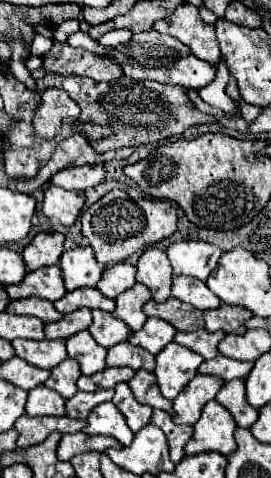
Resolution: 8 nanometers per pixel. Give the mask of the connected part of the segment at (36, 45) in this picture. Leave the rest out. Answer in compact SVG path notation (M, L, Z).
M35 35L35 39L31 43L31 53L41 57L41 55L45 55L45 51L49 51L51 43L53 43L53 39L47 39L43 35Z

